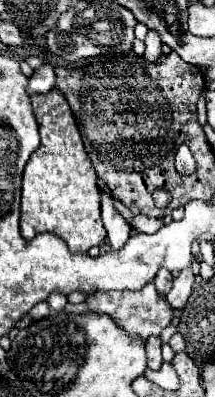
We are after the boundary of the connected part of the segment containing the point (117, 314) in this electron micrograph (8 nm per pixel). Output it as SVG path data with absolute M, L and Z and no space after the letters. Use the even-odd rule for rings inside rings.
M152 282L136 292L96 292L86 298L86 304L88 304L90 312L110 316L118 328L122 328L126 334L130 334L134 338L140 338L142 342L146 342L146 338L152 334L158 336L170 324L170 320L174 316L174 310L168 306L164 296L160 296L156 292Z

